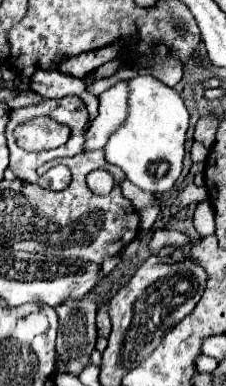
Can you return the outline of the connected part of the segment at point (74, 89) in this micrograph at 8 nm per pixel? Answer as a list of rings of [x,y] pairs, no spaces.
[[[39,69],[31,77],[30,88],[44,98],[49,99],[79,95],[90,115],[89,126],[98,115],[98,97],[86,91],[86,84],[82,79],[64,75],[58,71]]]

